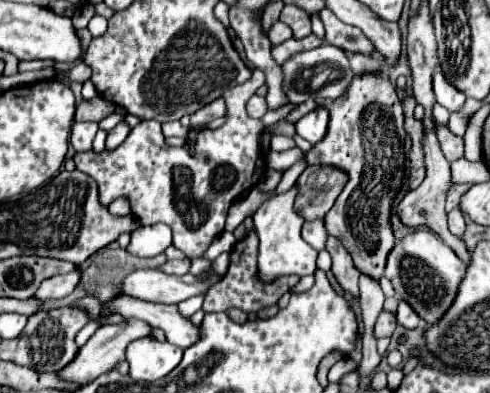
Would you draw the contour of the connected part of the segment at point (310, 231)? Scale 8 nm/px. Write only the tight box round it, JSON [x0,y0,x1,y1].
[302,220,328,252]

